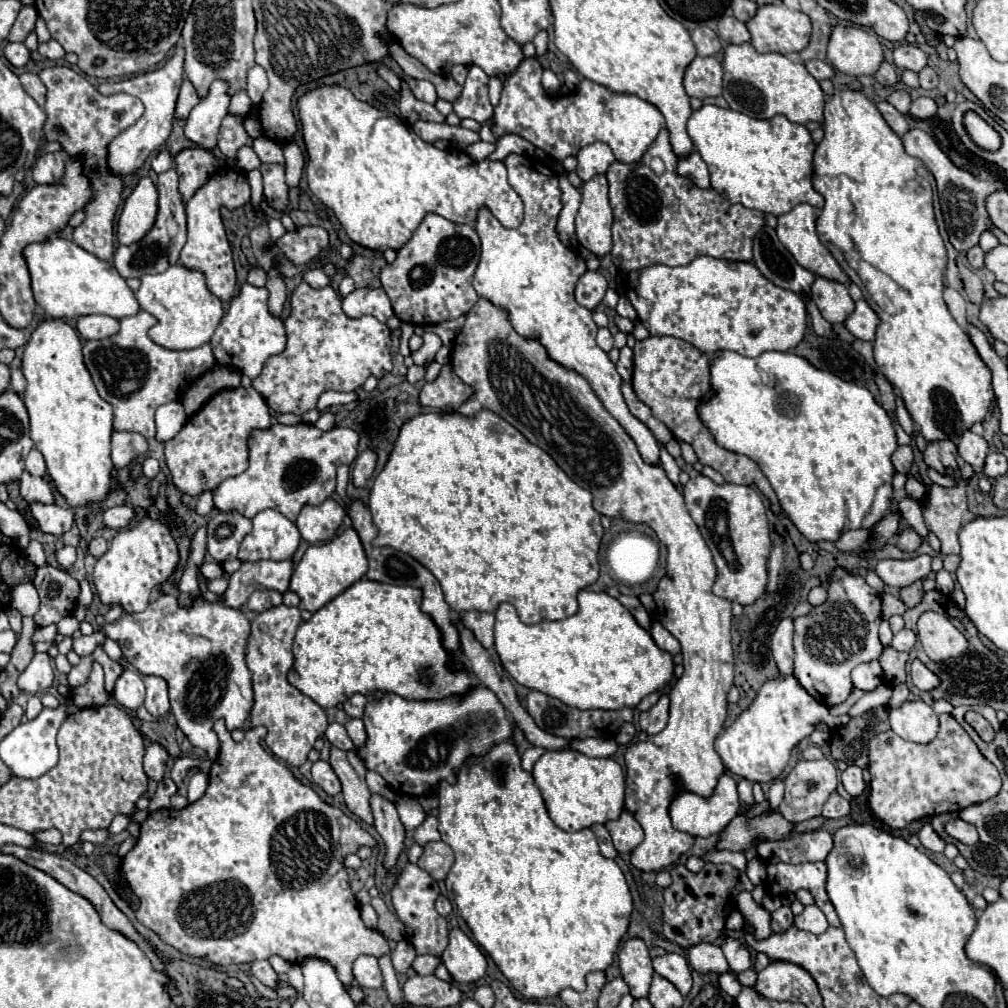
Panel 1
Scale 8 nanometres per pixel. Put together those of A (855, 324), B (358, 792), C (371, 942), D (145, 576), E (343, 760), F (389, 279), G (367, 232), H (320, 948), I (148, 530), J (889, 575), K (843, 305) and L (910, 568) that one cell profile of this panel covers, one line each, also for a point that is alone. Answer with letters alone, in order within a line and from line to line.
A
B E
C H
D I
F
G
J L
K

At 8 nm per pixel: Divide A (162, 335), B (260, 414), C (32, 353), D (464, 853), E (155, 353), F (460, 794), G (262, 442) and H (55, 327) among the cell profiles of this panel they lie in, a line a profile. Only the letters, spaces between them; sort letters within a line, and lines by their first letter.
A
B
C H
D F
E
G

